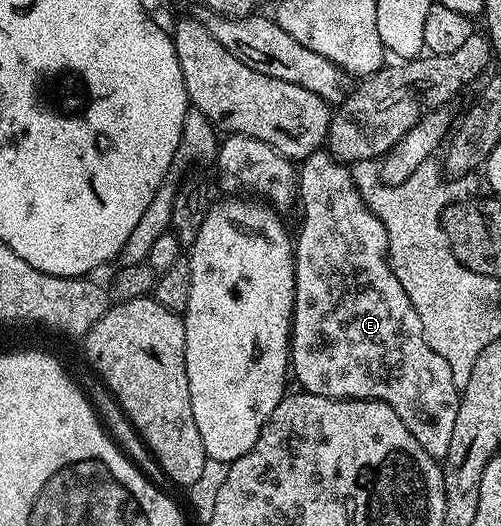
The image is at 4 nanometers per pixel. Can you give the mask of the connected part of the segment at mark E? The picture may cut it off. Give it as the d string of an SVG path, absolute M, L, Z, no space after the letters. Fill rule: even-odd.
M319 149L309 155L307 159L301 160L300 166L297 168L298 173L298 199L300 207L302 203L302 228L298 231L298 239L293 240L294 244L294 317L290 328L290 366L292 375L298 378L298 387L308 392L309 395L323 395L329 399L379 399L381 403L387 403L391 409L398 414L400 421L404 421L404 425L408 429L408 433L412 433L412 437L416 437L416 441L420 441L420 445L429 455L441 461L448 453L448 449L452 442L452 428L456 425L456 413L458 412L458 401L460 398L460 384L452 381L452 369L448 365L448 361L444 357L440 357L440 353L436 353L436 349L432 349L432 345L428 345L428 341L424 341L424 325L420 325L420 313L416 313L416 309L412 305L412 301L408 297L408 293L404 293L404 285L400 285L400 281L396 281L396 273L390 268L390 256L387 255L388 237L384 225L376 217L376 213L372 213L370 208L366 206L366 202L362 199L362 193L359 184L354 184L354 175L347 164L342 163L334 155L326 149Z

